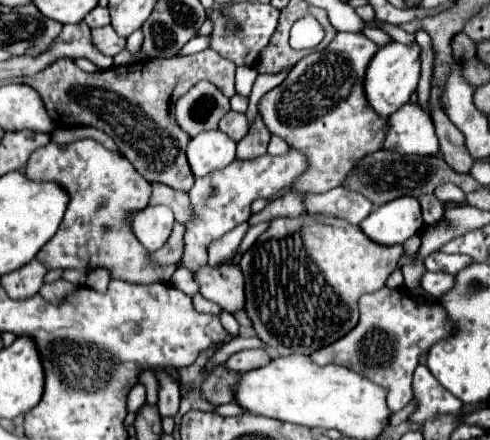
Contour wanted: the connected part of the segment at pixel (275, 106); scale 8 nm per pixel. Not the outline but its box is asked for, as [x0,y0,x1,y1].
[248,32,388,226]

